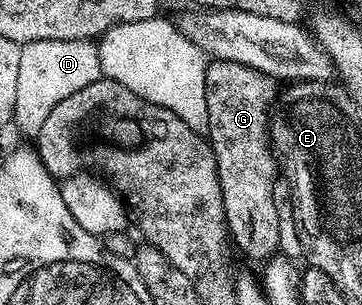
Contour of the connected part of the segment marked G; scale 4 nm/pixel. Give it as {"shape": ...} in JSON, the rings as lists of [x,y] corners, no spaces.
{"shape":[[[210,61],[205,67],[205,99],[207,100],[207,116],[209,117],[209,128],[207,131],[207,141],[209,147],[213,150],[213,155],[217,161],[217,179],[219,180],[219,188],[223,196],[223,209],[225,209],[225,225],[227,227],[228,237],[234,242],[242,246],[249,254],[254,254],[260,260],[267,260],[276,255],[279,250],[279,212],[277,211],[277,194],[275,191],[277,186],[277,174],[279,178],[279,158],[275,153],[275,147],[271,141],[271,117],[269,118],[269,105],[273,102],[273,97],[277,94],[278,83],[274,79],[269,78],[263,72],[259,72],[250,66],[243,64],[235,64],[234,62]]]}

